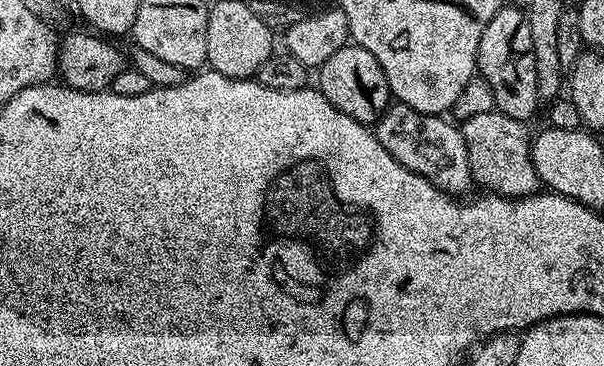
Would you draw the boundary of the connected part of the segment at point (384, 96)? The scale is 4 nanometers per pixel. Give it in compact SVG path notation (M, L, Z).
M347 45L339 49L339 53L333 54L328 61L323 61L319 75L319 89L323 97L327 97L327 101L331 101L331 105L339 109L339 113L347 113L347 117L355 121L366 125L376 124L382 113L389 108L391 96L387 77L379 61L375 61L375 57L367 53L367 49L356 45Z

